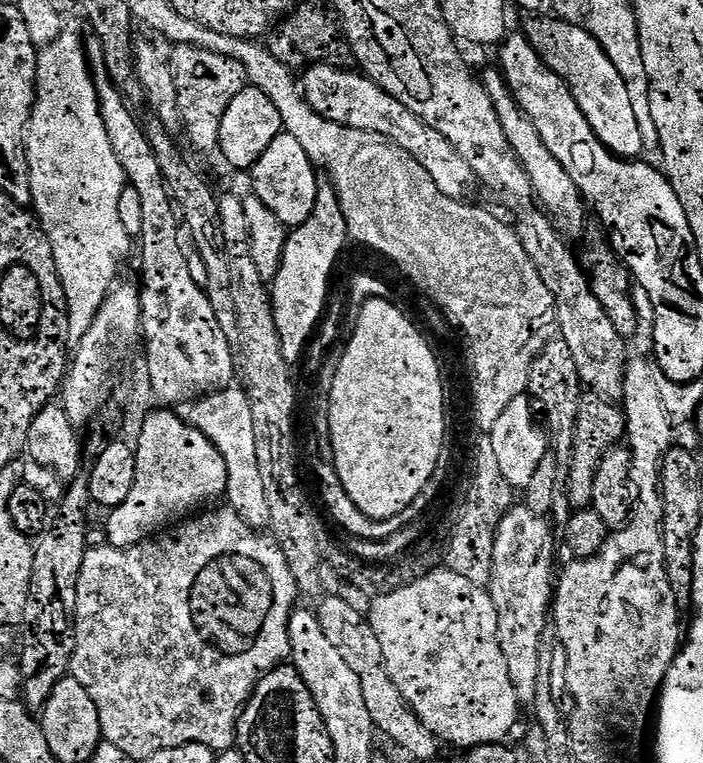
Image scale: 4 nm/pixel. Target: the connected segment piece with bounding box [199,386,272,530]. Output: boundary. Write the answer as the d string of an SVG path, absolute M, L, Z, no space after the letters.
M228 386L205 395L204 423L199 425L200 431L215 445L227 466L228 489L226 500L241 517L243 525L252 530L264 530L272 519L271 497L263 469L257 458L257 442L254 438L254 420L251 407L242 408L240 402L245 393L236 386Z

